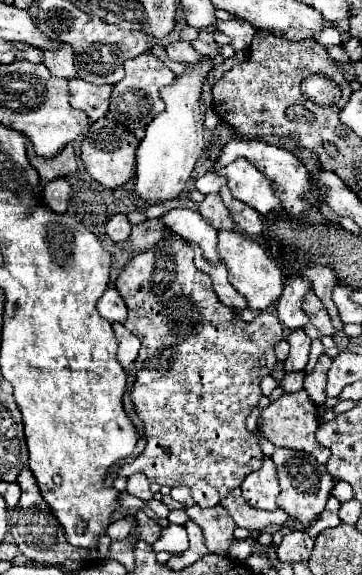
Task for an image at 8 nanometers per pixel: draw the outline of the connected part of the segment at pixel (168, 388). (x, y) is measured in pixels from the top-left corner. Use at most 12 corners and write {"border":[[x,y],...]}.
{"border":[[164,228],[116,290],[146,448],[116,476],[216,506],[282,324],[240,320]]}

